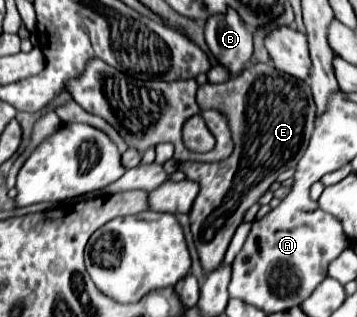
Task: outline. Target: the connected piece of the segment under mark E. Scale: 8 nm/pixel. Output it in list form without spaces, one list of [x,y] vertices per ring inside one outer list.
[[[253,64],[223,84],[207,82],[199,86],[197,104],[201,110],[215,108],[225,112],[235,140],[235,152],[223,162],[179,164],[179,170],[183,170],[189,180],[201,184],[189,218],[203,270],[211,272],[223,262],[227,246],[237,226],[243,222],[245,212],[259,202],[281,172],[297,166],[315,130],[317,114],[315,102],[311,102],[311,86],[269,64]]]

